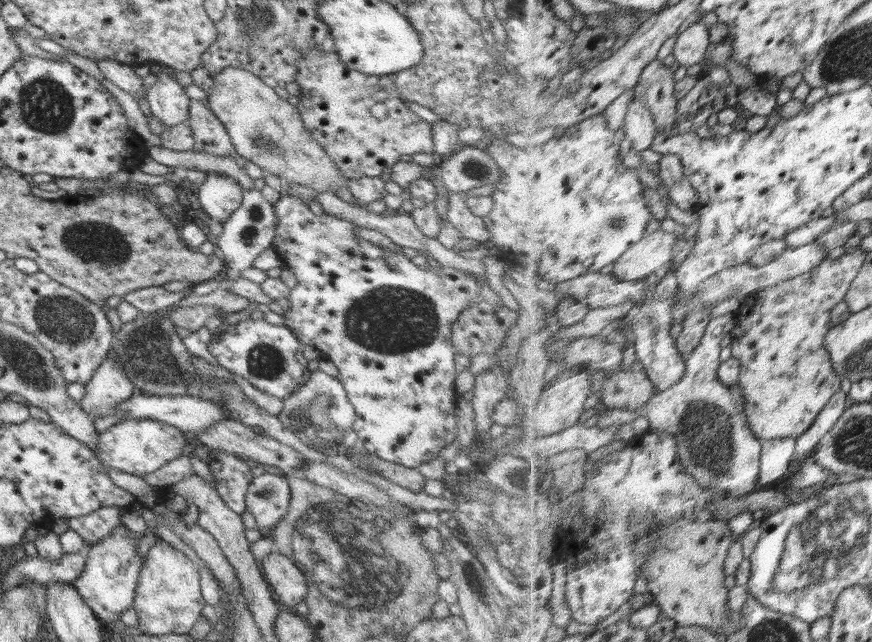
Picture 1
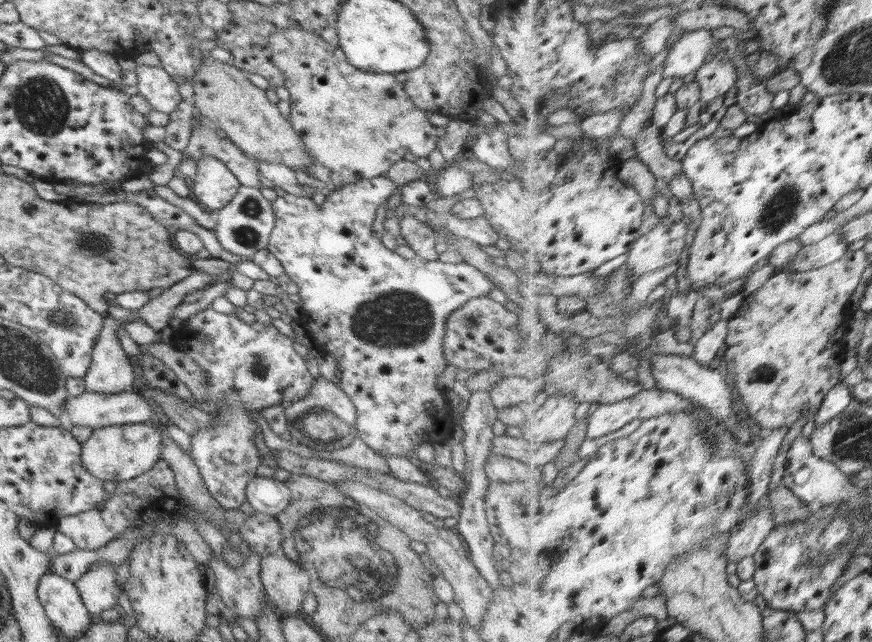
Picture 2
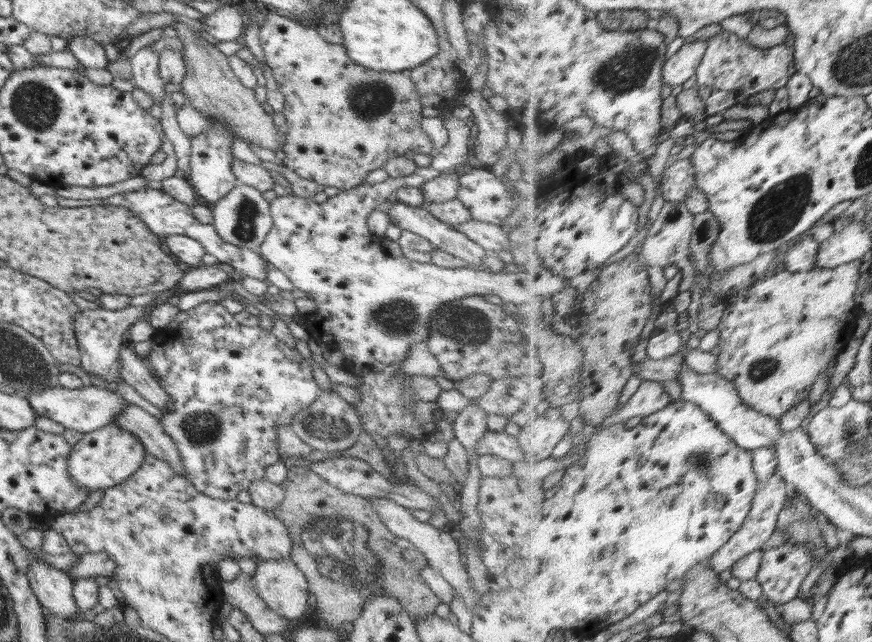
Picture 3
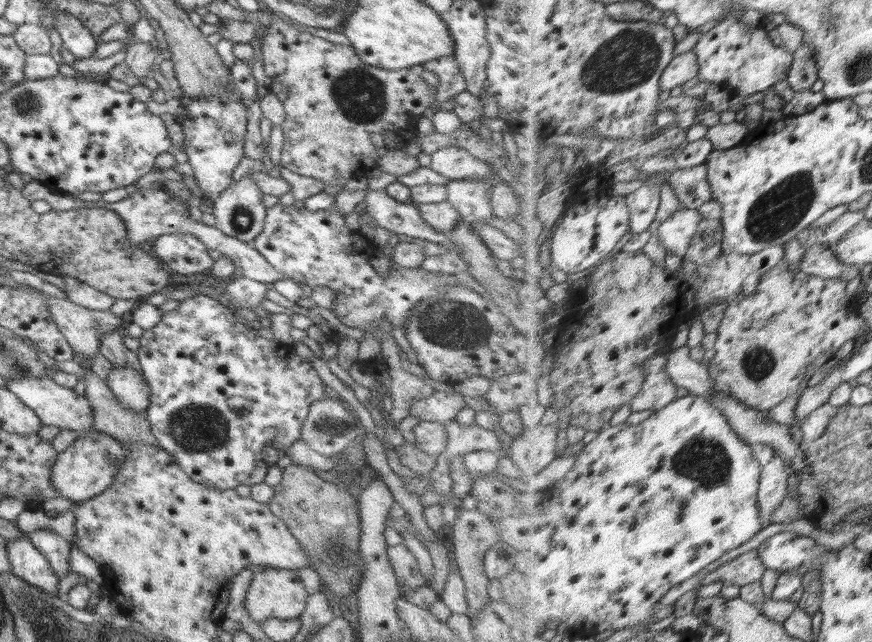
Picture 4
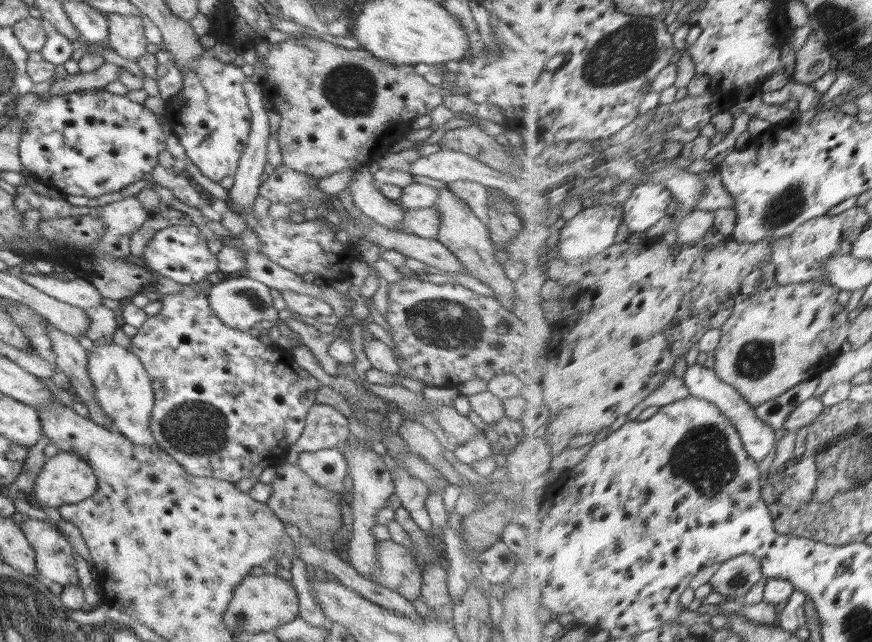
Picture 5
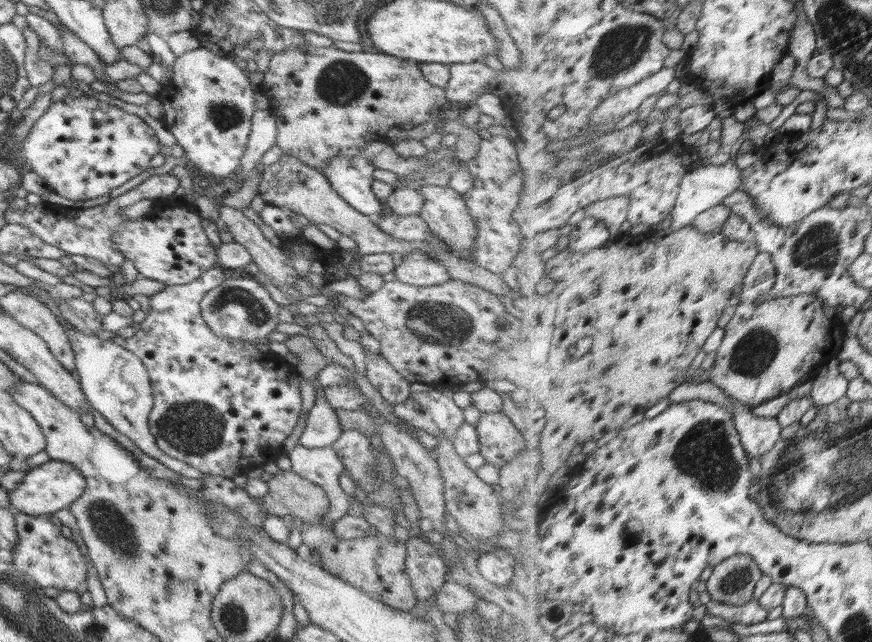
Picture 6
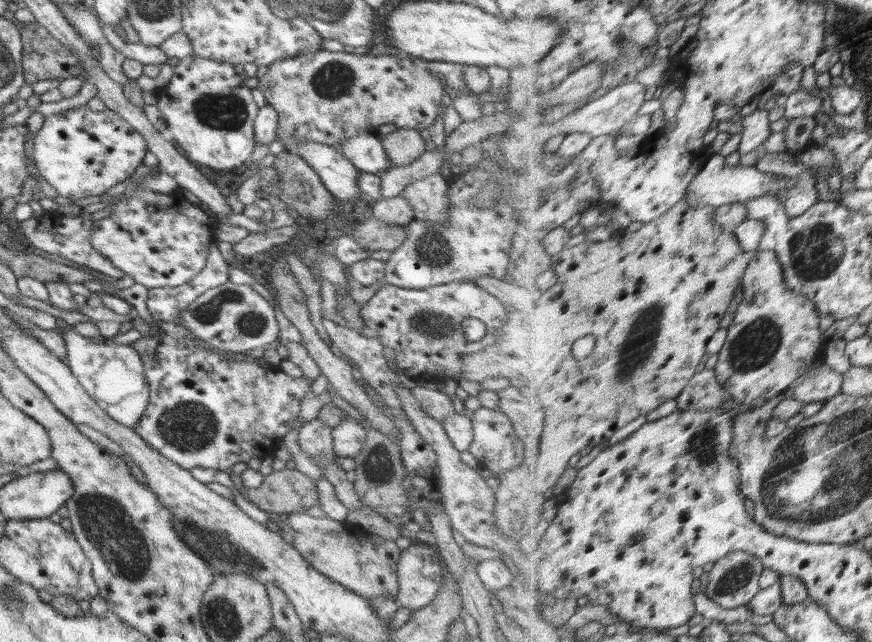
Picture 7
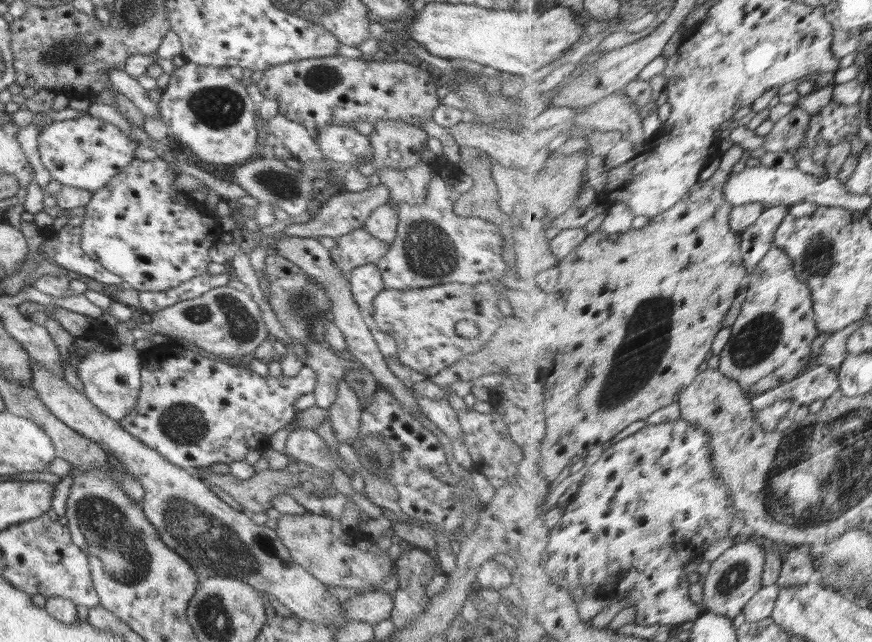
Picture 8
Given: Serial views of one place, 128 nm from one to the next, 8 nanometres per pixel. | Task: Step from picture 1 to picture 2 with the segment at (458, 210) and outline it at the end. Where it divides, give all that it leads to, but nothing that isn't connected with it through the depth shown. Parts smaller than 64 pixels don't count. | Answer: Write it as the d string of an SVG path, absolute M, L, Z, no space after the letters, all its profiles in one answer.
M448 214L441 219L448 231L461 238L466 238L476 245L502 245L499 235L486 218L458 219L455 215Z

